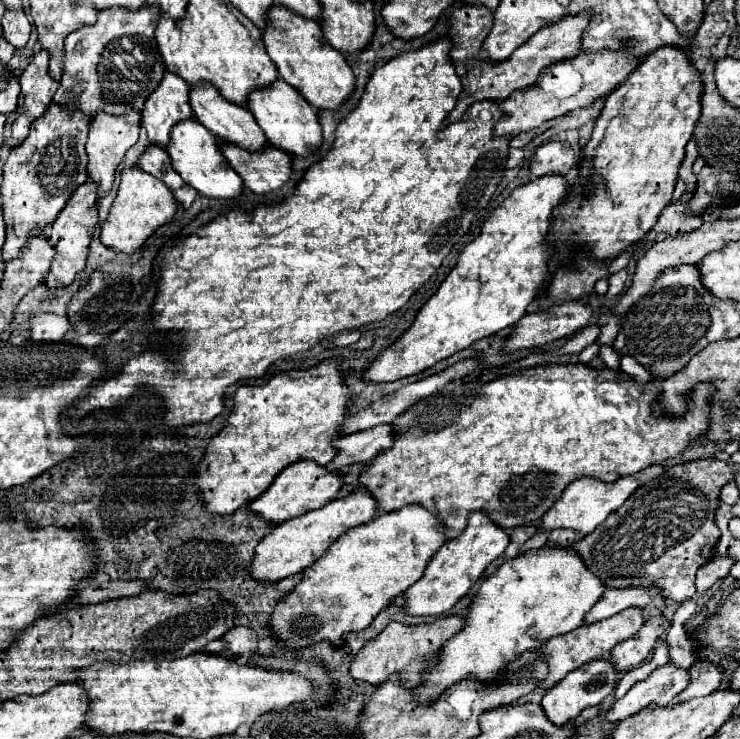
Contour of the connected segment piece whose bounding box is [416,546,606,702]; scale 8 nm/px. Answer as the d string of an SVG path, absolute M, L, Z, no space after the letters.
M542 546L538 550L530 550L526 554L520 554L512 560L506 560L488 580L482 582L470 612L466 616L466 628L458 632L452 640L446 642L446 648L440 652L440 664L430 670L430 674L424 676L424 684L416 688L416 698L420 702L434 700L442 690L450 688L454 682L462 678L480 678L480 680L496 680L498 670L504 666L504 662L510 662L518 652L538 648L546 644L546 640L566 634L574 628L578 628L586 616L586 612L598 602L606 586L598 576L594 576L584 564L578 552L570 546Z

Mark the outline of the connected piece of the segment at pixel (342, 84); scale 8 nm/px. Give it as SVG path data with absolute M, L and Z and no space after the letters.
M276 4L270 10L270 26L264 32L264 44L280 78L294 86L316 110L340 110L354 94L356 78L352 68L338 50L326 44L320 24L298 20L298 16Z

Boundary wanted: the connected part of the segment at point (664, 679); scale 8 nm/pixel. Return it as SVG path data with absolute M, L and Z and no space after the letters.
M674 662L658 666L656 670L650 672L650 676L646 680L636 682L626 692L624 698L616 700L614 706L608 710L606 718L616 722L616 720L624 720L624 718L640 712L648 704L666 706L688 684L690 684L690 668L678 668Z

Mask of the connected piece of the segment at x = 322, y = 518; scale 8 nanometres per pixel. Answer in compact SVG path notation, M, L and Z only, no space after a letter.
M352 492L344 498L332 500L326 506L318 510L310 510L298 518L290 518L282 524L276 524L258 544L252 574L258 580L282 580L288 576L294 576L296 572L302 572L304 568L312 566L314 560L326 554L326 548L330 548L332 542L336 542L344 532L348 532L354 526L360 526L364 522L370 522L376 516L378 502L370 492Z

